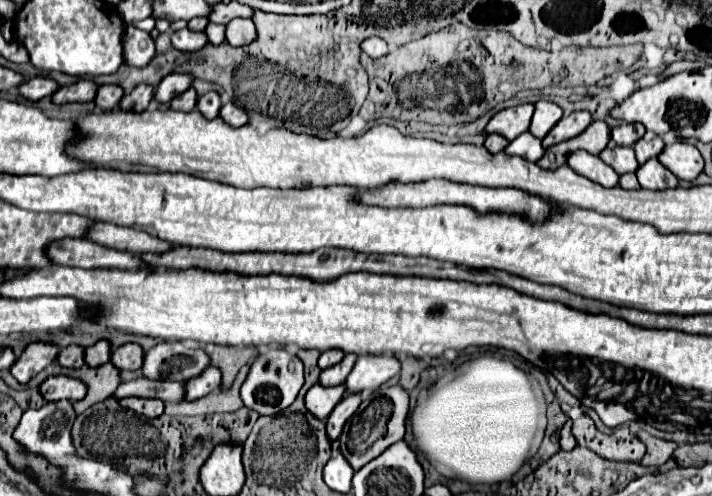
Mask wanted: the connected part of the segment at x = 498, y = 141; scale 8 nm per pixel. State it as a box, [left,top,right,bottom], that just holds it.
[485,134,509,154]

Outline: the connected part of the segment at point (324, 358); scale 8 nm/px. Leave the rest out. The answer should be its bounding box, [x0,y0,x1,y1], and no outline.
[319,350,343,370]

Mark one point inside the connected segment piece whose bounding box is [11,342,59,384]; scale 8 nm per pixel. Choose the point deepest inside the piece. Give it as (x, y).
(36, 356)

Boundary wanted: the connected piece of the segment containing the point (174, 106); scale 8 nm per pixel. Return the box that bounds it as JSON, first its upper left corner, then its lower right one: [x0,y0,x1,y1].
[171,88,197,112]

